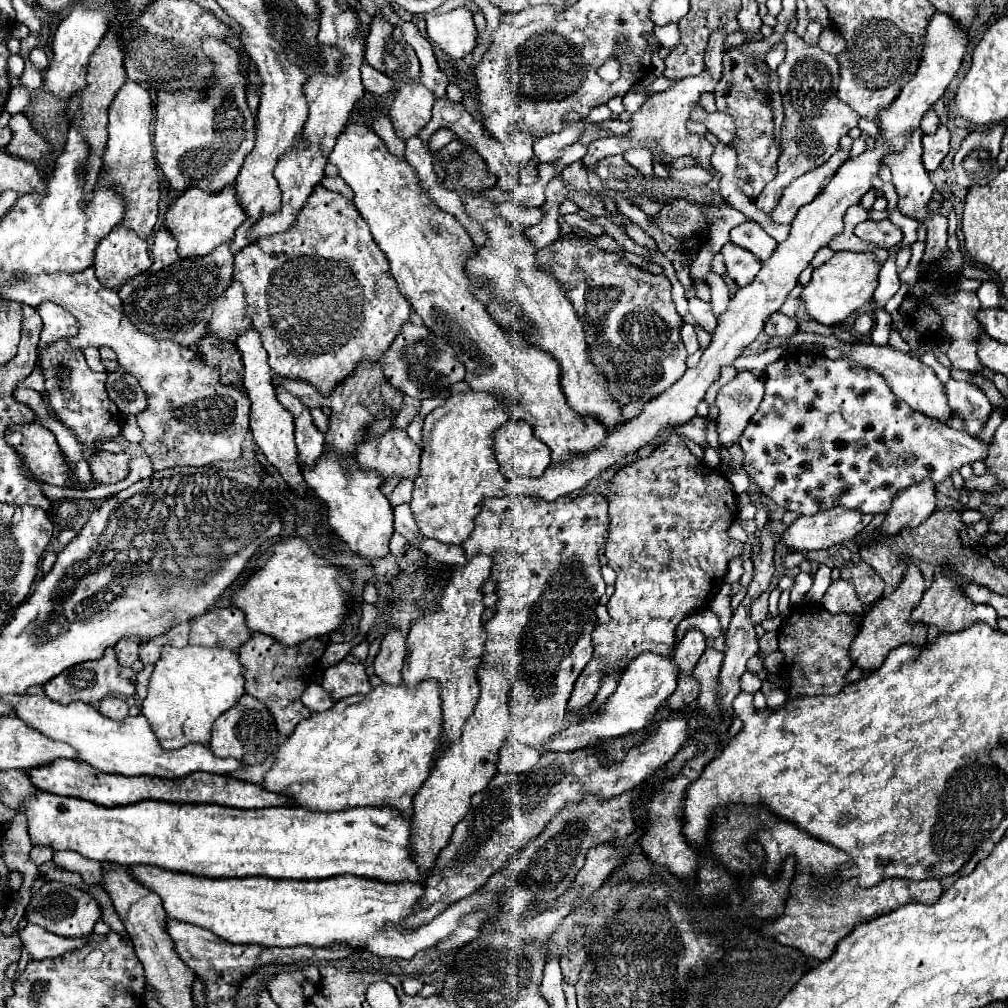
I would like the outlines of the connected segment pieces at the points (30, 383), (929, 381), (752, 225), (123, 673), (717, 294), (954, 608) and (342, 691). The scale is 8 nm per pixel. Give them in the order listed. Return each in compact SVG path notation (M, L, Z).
M37 368L29 378L25 378L23 382L17 382L17 388L33 388L37 392L43 392L45 386L43 386L43 376L41 376L41 370Z
M867 342L857 344L853 348L853 352L849 354L849 358L855 360L857 364L865 366L865 368L871 368L871 370L879 372L887 380L887 386L891 390L895 390L897 398L903 400L903 402L907 402L913 410L921 410L923 414L927 414L931 418L937 418L939 422L945 422L945 424L953 416L953 410L947 404L947 392L943 390L943 382L919 358L913 358L909 354L903 354L903 352L897 352L897 350L889 348L889 346L879 348L879 346L867 344Z
M747 222L733 228L731 242L753 252L759 260L767 260L777 246L777 242L769 234L765 234L765 230L757 222Z
M107 648L103 658L93 660L93 662L75 664L73 668L67 668L59 676L55 676L51 682L47 682L43 686L43 690L51 700L61 702L61 704L69 704L69 702L75 702L75 700L93 704L93 702L99 702L105 696L131 698L131 696L135 696L135 672L131 668L121 666L119 660L115 658L113 648Z
M709 272L705 276L705 280L711 286L711 308L713 308L713 316L719 318L727 310L727 306L729 306L729 288L727 288L725 280L719 274L715 274L715 272Z
M937 568L935 570L935 578L933 584L929 586L929 590L925 590L921 602L917 604L917 608L911 612L911 622L923 622L923 624L931 624L937 626L939 632L951 632L951 630L965 630L975 622L987 622L989 626L997 628L997 612L991 606L983 606L983 604L975 604L967 598L963 582L953 580L949 576L945 576L945 568Z
M345 660L325 670L321 686L331 694L335 702L339 702L341 698L353 696L353 694L371 692L371 684L369 684L365 666L361 662L351 664Z

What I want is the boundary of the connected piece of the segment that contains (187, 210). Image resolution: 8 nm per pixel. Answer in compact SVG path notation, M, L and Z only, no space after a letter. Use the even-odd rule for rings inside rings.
M235 182L225 186L221 192L207 194L199 190L197 186L191 186L185 194L181 194L167 210L163 226L167 226L173 236L177 238L179 246L177 252L181 258L191 258L191 256L205 256L211 254L219 244L227 242L233 238L235 230L245 222L245 210L239 206L235 194Z

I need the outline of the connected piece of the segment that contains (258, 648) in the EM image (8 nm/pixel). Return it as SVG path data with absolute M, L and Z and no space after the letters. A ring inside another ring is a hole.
M251 632L251 638L239 648L239 660L245 666L245 692L261 700L271 710L277 730L285 736L291 736L295 726L311 716L311 712L301 702L301 694L309 686L315 664L323 652L325 644L319 638L307 640L299 646L283 646L275 638L259 632Z

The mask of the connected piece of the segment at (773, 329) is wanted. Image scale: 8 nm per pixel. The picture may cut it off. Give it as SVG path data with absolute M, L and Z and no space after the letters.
M781 312L771 314L771 318L767 318L763 326L763 332L767 336L791 336L795 330L797 330L797 322Z

